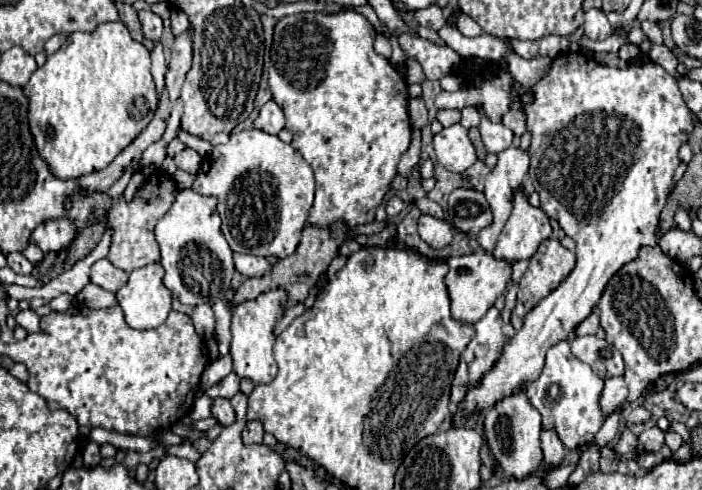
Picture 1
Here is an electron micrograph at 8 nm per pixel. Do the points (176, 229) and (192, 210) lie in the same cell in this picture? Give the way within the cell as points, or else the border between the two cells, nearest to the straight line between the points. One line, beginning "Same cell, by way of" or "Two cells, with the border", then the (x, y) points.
Same cell, by way of (183, 220)

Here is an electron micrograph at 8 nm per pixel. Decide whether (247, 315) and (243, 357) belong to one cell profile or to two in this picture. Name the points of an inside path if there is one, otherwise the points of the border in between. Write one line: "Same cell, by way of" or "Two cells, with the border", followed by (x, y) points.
Same cell, by way of (244, 336)

